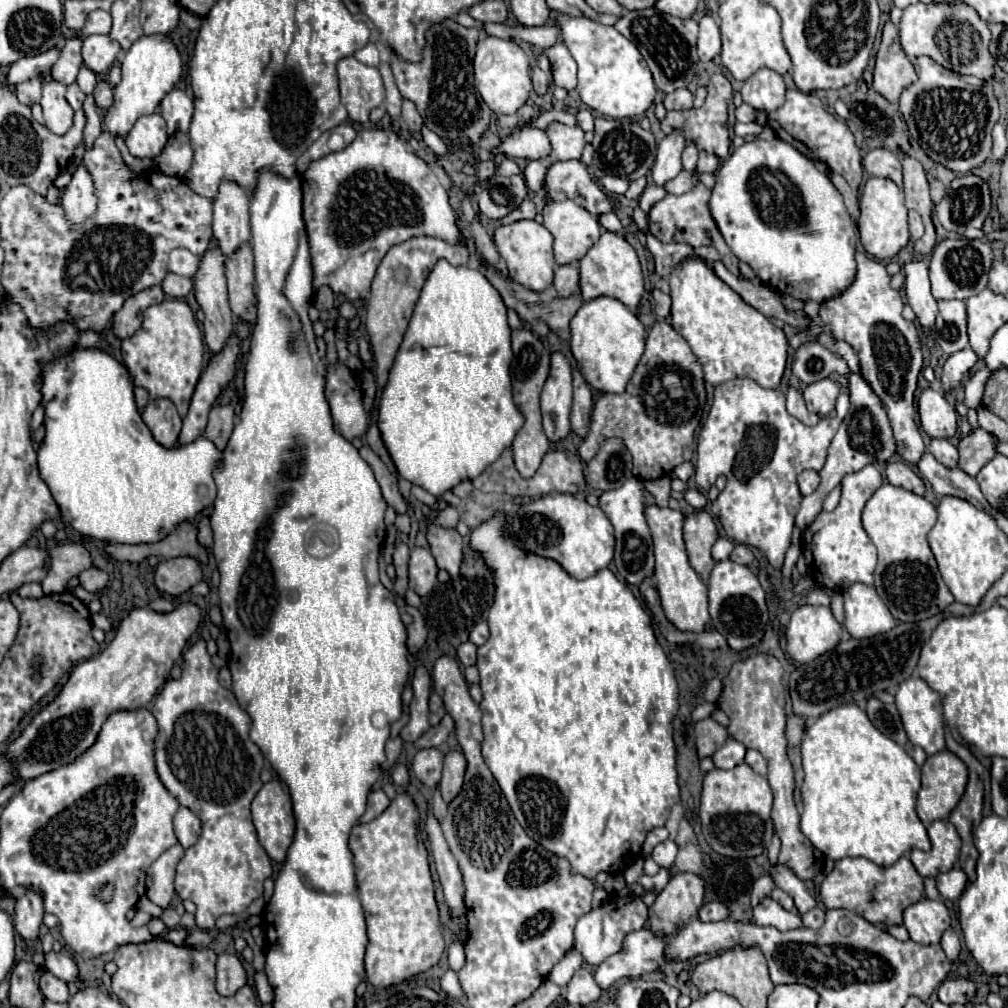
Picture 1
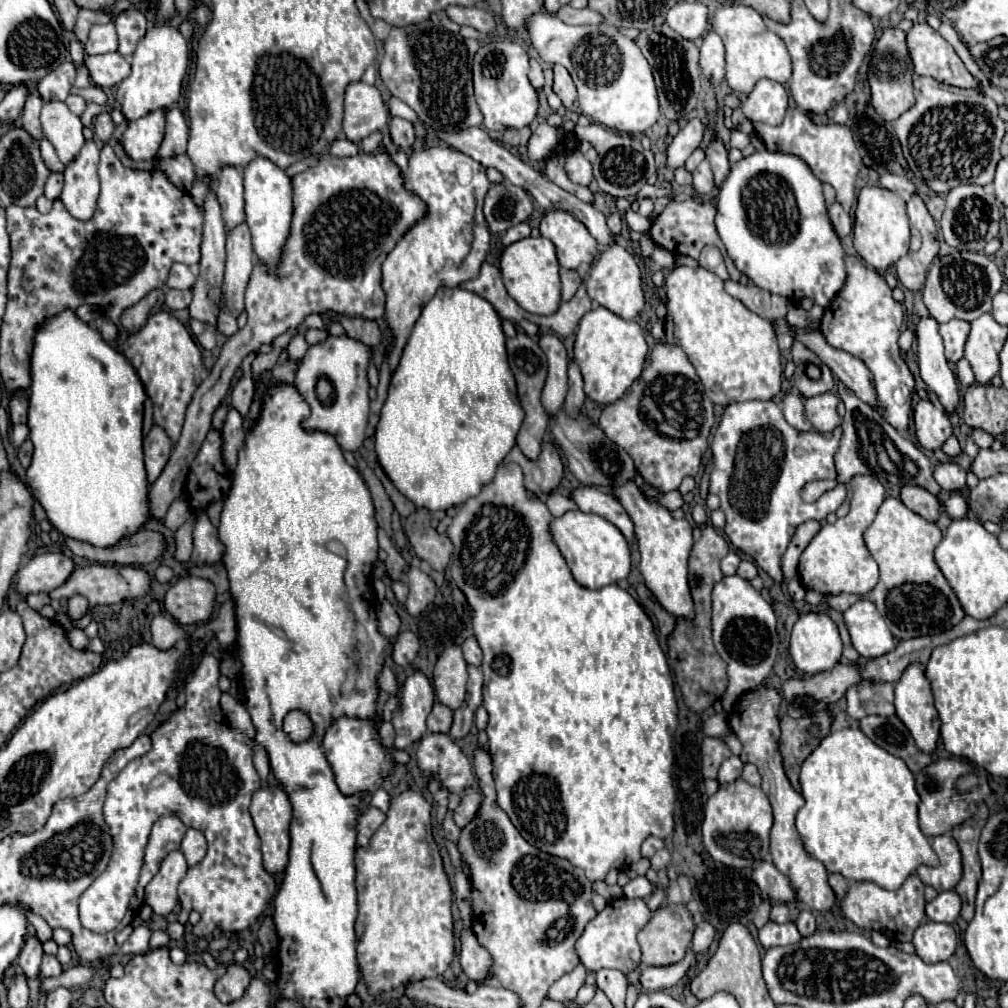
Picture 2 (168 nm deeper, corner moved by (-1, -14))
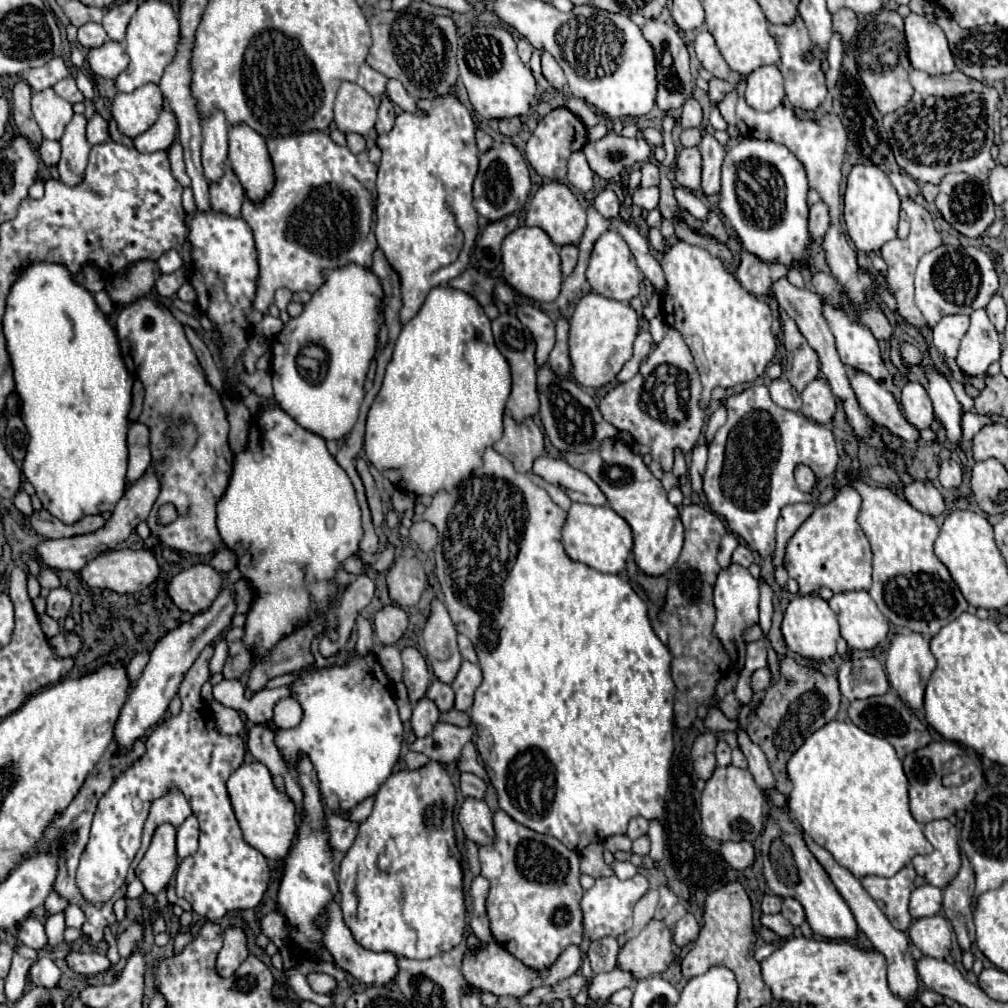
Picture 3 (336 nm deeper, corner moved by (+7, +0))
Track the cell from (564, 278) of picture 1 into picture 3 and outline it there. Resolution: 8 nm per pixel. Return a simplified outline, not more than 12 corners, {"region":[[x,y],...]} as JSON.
{"region":[[575,244],[561,246],[561,270],[567,278],[575,264],[579,250]]}

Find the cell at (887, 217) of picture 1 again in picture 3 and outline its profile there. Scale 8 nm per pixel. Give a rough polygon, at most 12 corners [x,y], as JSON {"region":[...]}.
{"region":[[857,164],[847,234],[861,252],[897,236],[899,196],[879,166]]}

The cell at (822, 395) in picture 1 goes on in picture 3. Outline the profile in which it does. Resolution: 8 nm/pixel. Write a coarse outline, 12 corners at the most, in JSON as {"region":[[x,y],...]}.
{"region":[[825,378],[801,392],[801,412],[829,424],[835,396]]}

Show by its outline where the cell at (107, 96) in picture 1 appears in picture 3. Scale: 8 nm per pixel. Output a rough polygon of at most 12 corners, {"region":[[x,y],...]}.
{"region":[[95,114],[87,122],[89,144],[109,140],[107,122]]}

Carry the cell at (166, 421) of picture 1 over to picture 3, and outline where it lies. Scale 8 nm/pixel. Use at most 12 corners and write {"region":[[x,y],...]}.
{"region":[[131,424],[127,432],[127,480],[139,480],[151,462],[149,430]]}

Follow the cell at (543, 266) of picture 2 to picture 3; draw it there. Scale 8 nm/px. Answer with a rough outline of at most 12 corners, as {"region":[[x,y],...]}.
{"region":[[541,228],[503,240],[503,278],[537,302],[563,282],[559,248]]}

